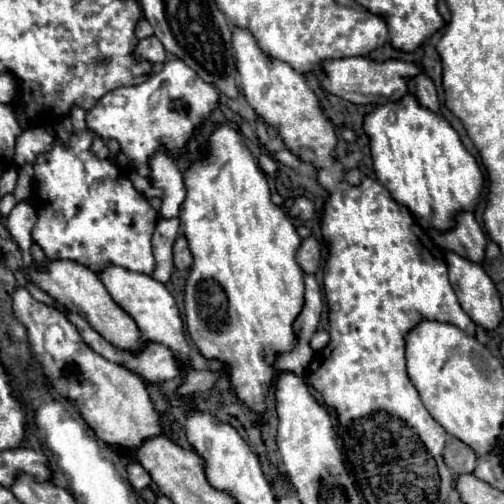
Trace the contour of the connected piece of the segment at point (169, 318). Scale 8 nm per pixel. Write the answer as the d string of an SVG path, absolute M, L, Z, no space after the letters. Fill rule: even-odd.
M105 267L105 271L99 271L97 277L113 297L113 301L125 309L141 329L141 339L143 341L153 341L153 343L163 343L173 353L177 359L183 363L189 355L187 341L183 337L183 321L179 317L175 299L171 293L165 289L163 283L157 283L151 275L137 275L135 271L125 271L125 267Z

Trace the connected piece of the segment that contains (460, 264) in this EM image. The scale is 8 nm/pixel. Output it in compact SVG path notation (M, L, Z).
M451 251L445 257L447 257L447 267L449 267L449 281L455 289L455 295L459 299L463 311L473 319L475 325L483 327L485 331L493 331L503 321L503 305L501 305L501 297L499 297L495 283L491 281L491 277L485 273L485 269L481 265L471 263Z

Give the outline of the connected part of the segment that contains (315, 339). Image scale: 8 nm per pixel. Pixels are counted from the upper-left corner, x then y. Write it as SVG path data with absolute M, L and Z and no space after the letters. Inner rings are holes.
M325 330L317 331L310 340L310 346L314 351L323 349L329 343L329 334Z

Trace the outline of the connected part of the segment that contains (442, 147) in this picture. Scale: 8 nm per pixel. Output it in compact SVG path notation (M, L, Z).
M407 95L399 103L385 103L369 113L365 117L365 131L371 139L371 157L379 183L387 187L397 203L415 215L421 227L437 227L437 231L445 231L445 227L453 223L457 211L475 211L485 185L483 173L475 157L463 147L457 131L443 117L421 107L415 97Z

